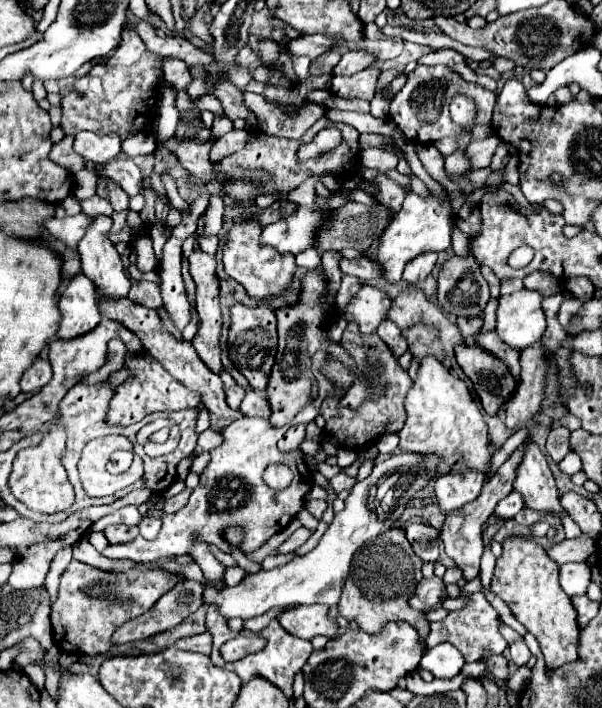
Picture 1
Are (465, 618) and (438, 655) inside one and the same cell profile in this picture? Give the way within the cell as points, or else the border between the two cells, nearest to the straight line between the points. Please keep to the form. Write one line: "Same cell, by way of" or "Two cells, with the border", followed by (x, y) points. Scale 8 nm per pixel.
Two cells, with the border (426, 648), (432, 648), (437, 646), (437, 644), (449, 642), (449, 644), (453, 644), (461, 652), (466, 663)

